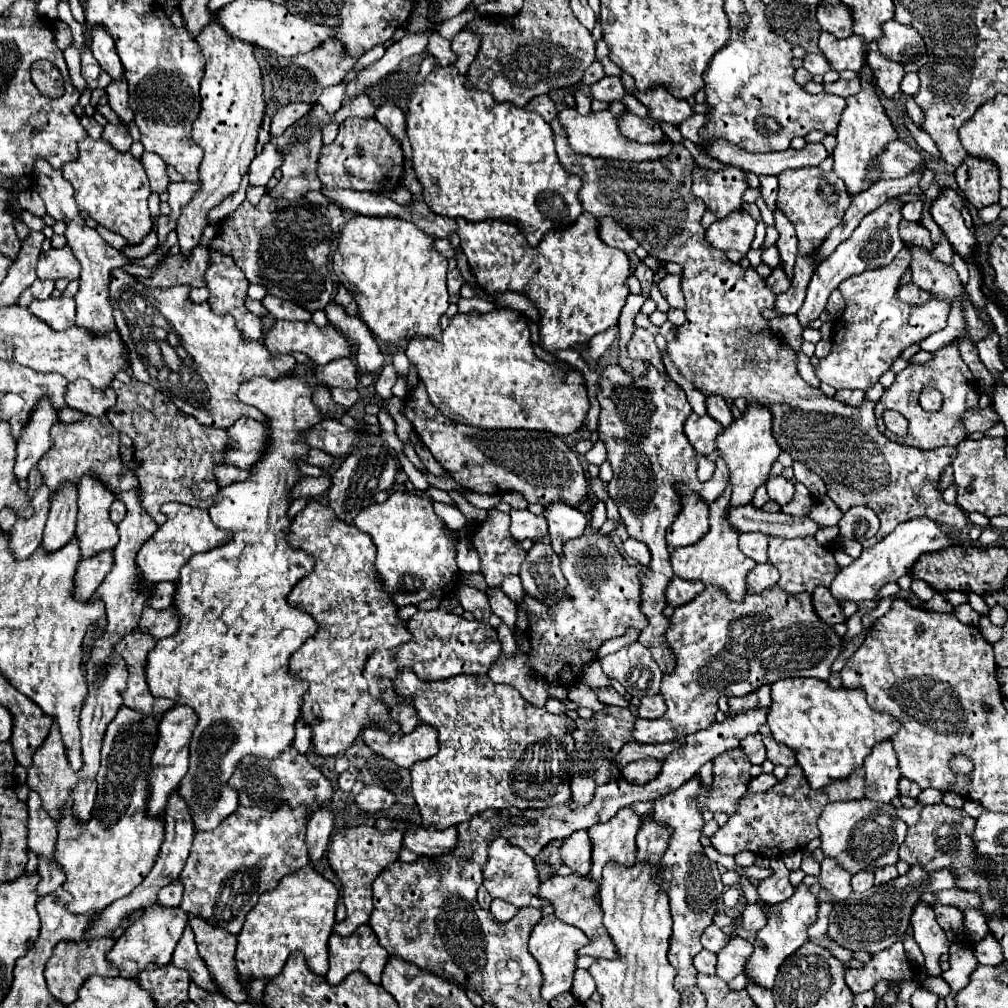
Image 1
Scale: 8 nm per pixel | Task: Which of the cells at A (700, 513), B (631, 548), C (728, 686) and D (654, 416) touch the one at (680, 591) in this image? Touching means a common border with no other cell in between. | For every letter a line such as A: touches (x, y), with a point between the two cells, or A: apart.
A: apart
B: apart
C: touches (692, 598)
D: touches (666, 590)

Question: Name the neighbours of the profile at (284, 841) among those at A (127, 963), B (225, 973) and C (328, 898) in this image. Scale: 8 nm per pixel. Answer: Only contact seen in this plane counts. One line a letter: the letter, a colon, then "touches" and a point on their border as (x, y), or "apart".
A: touches (183, 910)
B: touches (212, 924)
C: touches (267, 891)

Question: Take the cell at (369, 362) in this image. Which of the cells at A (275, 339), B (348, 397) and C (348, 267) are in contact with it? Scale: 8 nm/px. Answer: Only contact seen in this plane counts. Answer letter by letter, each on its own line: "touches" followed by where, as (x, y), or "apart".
A: touches (342, 335)
B: apart
C: touches (367, 326)

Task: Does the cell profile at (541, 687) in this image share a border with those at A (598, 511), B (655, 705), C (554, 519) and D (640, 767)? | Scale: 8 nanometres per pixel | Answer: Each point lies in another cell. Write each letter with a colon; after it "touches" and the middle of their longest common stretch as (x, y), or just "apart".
A: touches (591, 520)
B: apart
C: touches (585, 527)
D: apart

